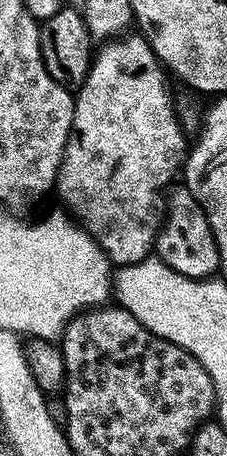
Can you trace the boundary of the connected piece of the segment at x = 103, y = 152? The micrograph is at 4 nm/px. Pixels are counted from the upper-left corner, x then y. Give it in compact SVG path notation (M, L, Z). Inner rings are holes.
M123 35L118 39L112 40L110 43L104 44L103 49L94 54L91 70L87 72L87 77L77 90L75 97L75 110L73 111L73 123L71 124L71 134L67 137L67 146L63 152L63 162L59 164L59 175L57 178L57 194L64 201L66 208L69 210L71 217L75 219L90 235L96 243L103 249L105 256L110 264L115 267L125 265L136 265L138 261L148 260L152 256L155 248L155 237L159 234L159 226L163 223L165 216L165 193L174 177L181 169L181 162L185 157L185 134L178 123L176 117L173 97L167 94L167 81L164 70L161 68L155 52L151 49L151 44L141 35L135 37L127 37L131 35Z

